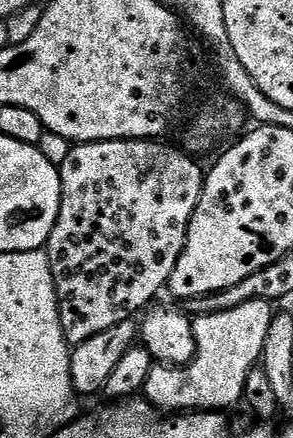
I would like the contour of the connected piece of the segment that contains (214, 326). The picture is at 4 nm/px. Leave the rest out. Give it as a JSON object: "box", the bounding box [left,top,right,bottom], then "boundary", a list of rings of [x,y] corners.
{"box":[143,298,274,412],"boundary":[[[256,298],[227,312],[194,317],[193,331],[197,345],[195,356],[185,366],[155,364],[147,376],[147,384],[143,391],[144,401],[158,412],[225,412],[228,411],[228,406],[233,406],[236,402],[238,405],[245,396],[247,376],[251,376],[251,372],[258,369],[263,344],[267,344],[267,328],[271,328],[274,313],[274,303]]]}

